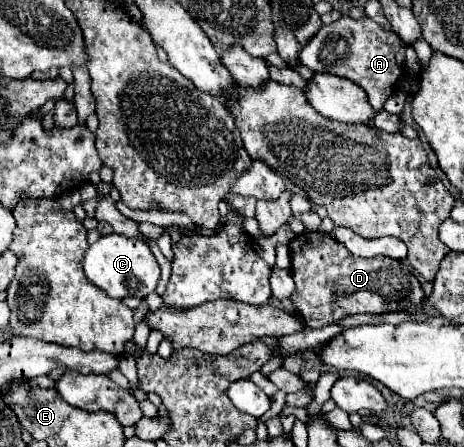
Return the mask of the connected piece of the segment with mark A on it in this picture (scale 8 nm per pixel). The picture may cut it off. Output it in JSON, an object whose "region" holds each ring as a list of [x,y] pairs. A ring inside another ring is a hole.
{"region":[[[340,16],[336,22],[322,26],[308,40],[308,44],[298,52],[298,60],[314,72],[322,70],[352,80],[354,84],[364,88],[372,108],[382,110],[382,104],[386,102],[390,90],[394,90],[396,80],[402,74],[404,48],[406,44],[402,42],[402,38],[398,38],[398,34],[394,34],[392,30],[382,30],[376,22],[370,22],[370,18],[354,20],[350,16]]]}

